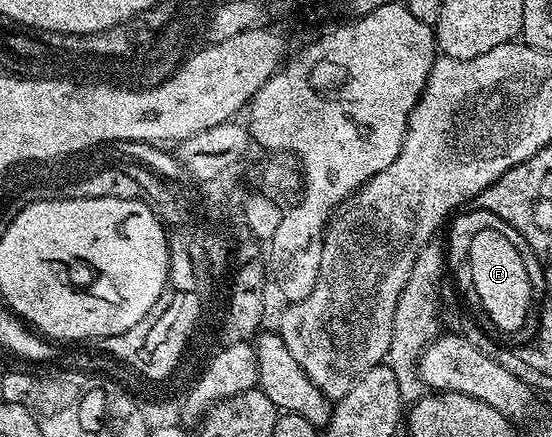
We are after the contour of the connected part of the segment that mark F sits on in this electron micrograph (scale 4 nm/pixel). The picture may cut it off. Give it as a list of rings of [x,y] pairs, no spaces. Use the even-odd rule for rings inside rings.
[[[483,229],[475,233],[469,242],[471,281],[475,281],[475,293],[479,293],[480,310],[501,331],[517,331],[529,319],[533,307],[535,280],[527,273],[523,257],[506,232]]]

